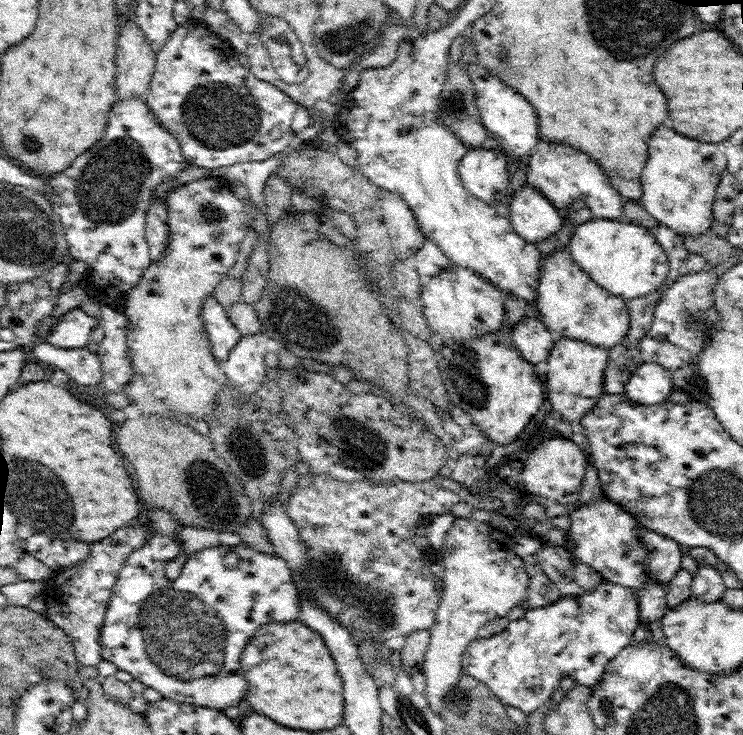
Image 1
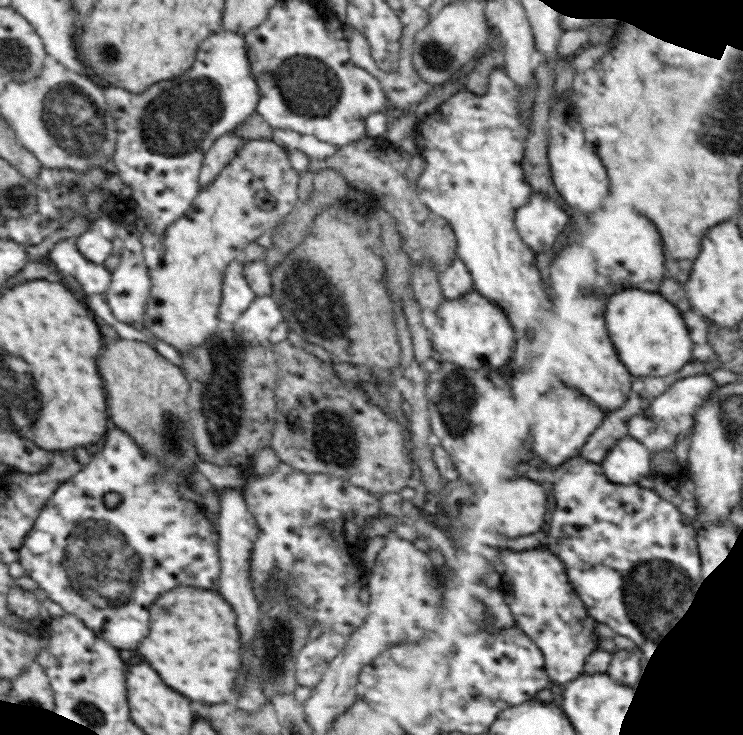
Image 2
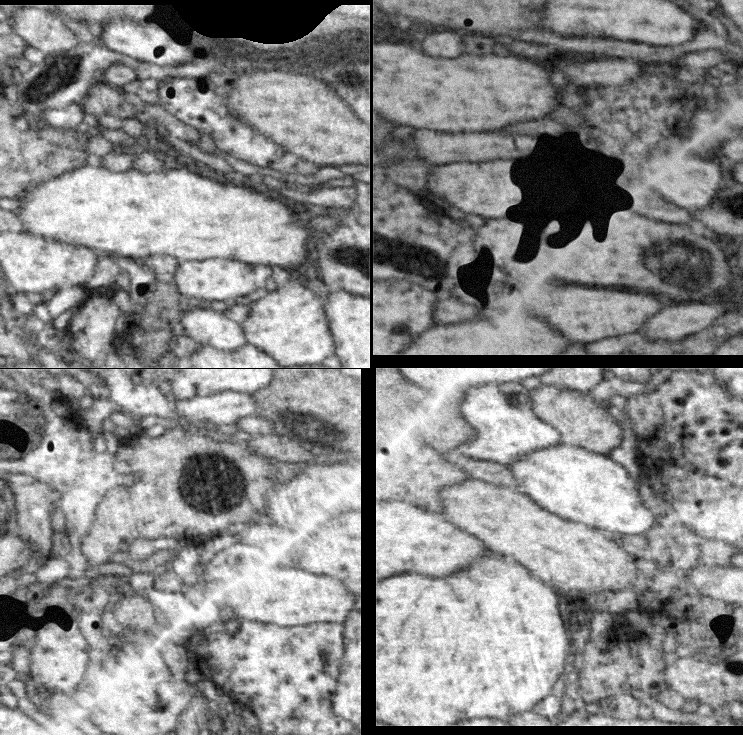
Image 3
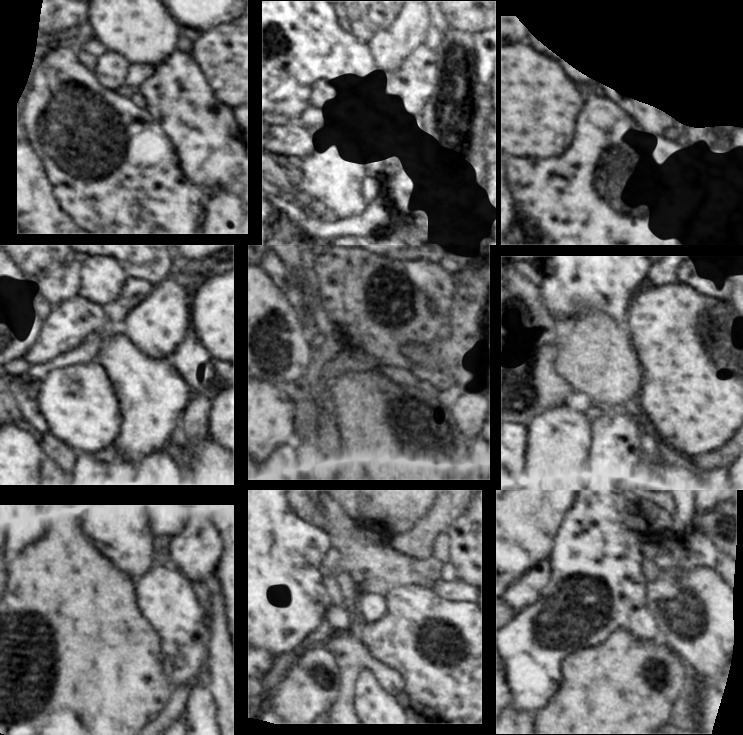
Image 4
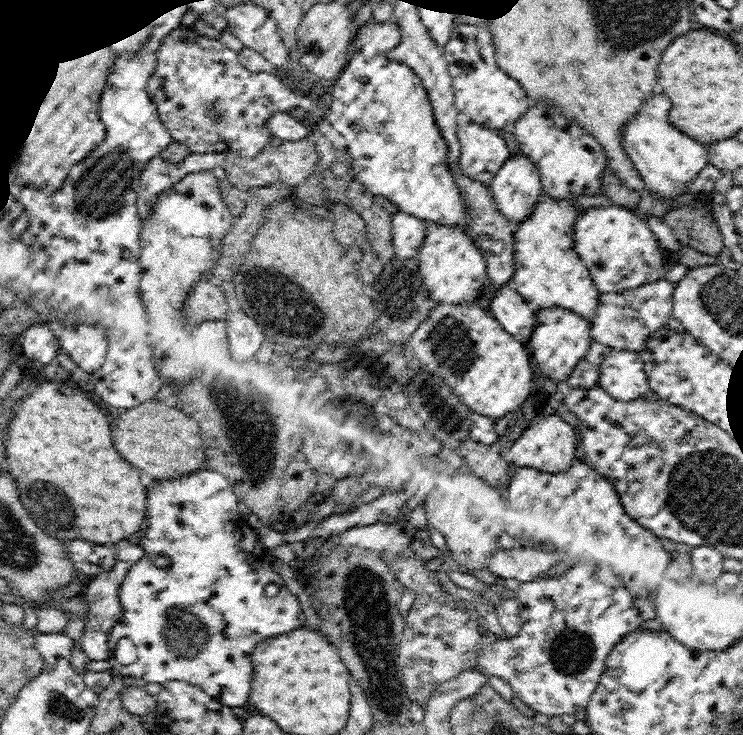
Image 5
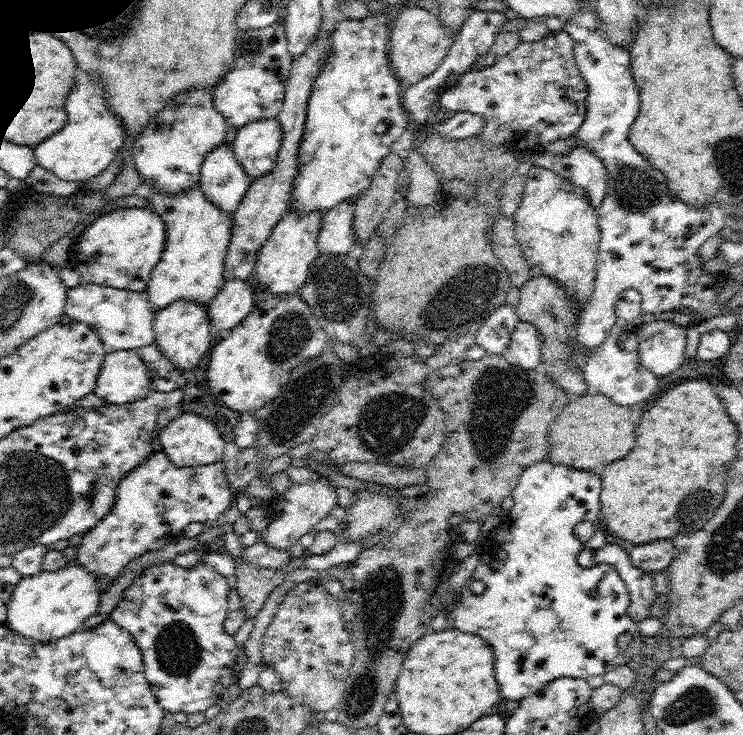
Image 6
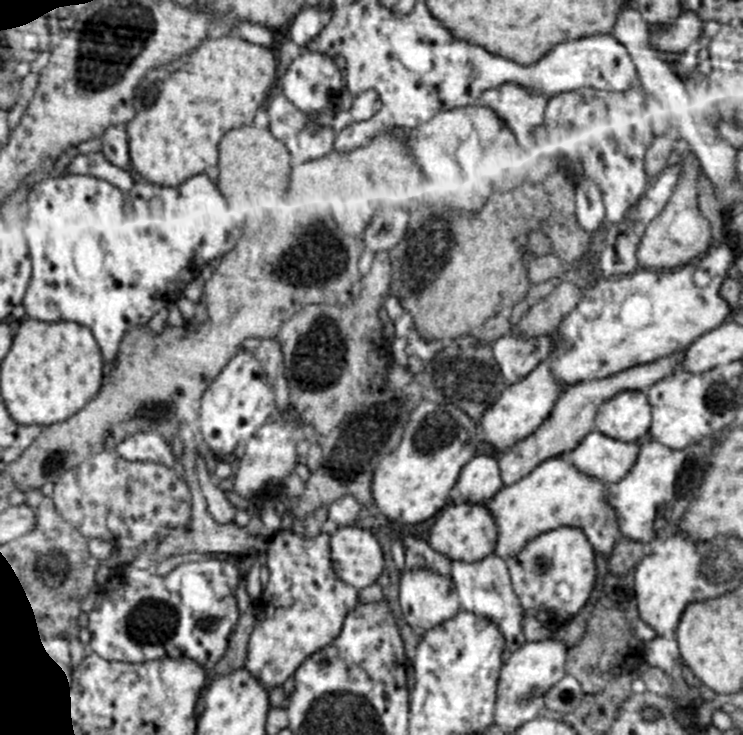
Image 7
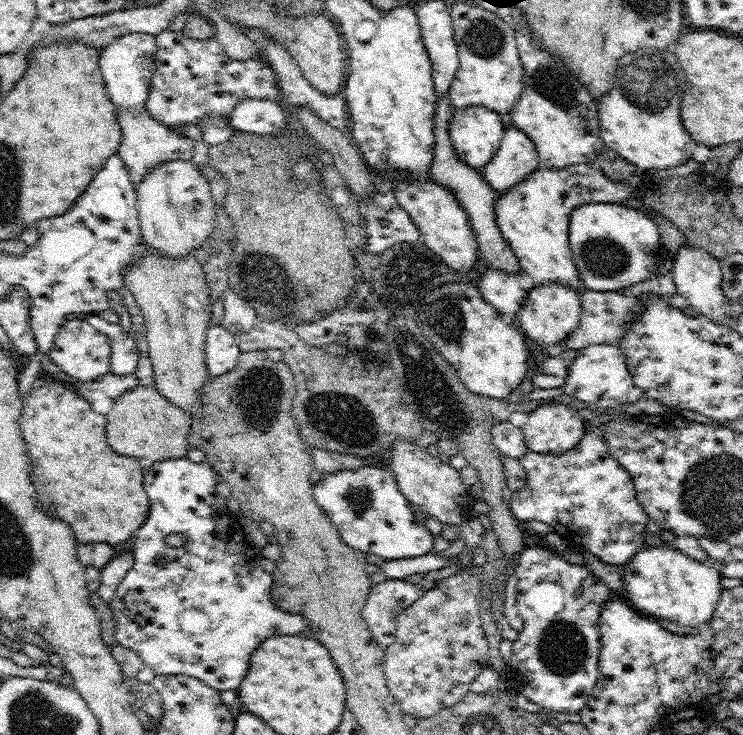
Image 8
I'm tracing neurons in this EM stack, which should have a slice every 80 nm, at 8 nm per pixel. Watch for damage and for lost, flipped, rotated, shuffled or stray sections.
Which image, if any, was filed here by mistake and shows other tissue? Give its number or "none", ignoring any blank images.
3

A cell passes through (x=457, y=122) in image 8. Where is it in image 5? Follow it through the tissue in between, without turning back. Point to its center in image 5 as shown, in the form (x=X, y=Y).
(x=483, y=153)

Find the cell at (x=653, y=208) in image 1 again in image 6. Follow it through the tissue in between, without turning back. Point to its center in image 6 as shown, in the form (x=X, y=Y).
(x=93, y=137)

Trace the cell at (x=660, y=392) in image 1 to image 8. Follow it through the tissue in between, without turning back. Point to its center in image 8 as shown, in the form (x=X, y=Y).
(x=598, y=375)

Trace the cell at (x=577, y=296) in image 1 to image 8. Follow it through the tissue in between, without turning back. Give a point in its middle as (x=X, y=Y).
(x=535, y=218)

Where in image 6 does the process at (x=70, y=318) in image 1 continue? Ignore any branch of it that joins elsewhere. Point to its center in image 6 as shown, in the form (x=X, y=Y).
(x=661, y=346)

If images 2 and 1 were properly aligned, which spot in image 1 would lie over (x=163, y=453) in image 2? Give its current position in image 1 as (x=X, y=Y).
(x=203, y=508)

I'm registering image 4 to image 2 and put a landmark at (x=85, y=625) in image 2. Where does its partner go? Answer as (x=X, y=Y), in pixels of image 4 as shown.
(x=640, y=117)

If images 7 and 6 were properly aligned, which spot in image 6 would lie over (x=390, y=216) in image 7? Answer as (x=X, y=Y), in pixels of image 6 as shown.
(x=511, y=317)

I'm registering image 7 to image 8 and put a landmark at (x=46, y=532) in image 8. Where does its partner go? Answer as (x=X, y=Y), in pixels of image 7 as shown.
(x=126, y=94)

